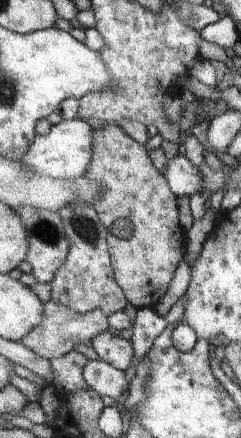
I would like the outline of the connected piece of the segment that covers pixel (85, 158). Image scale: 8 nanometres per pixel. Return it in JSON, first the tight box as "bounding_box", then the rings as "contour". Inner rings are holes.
{"bounding_box":[21,117,93,180],"contour":[[[79,117],[73,120],[62,120],[53,125],[45,136],[37,136],[21,157],[25,170],[36,172],[61,180],[73,180],[82,177],[88,171],[93,156],[93,128]]]}

